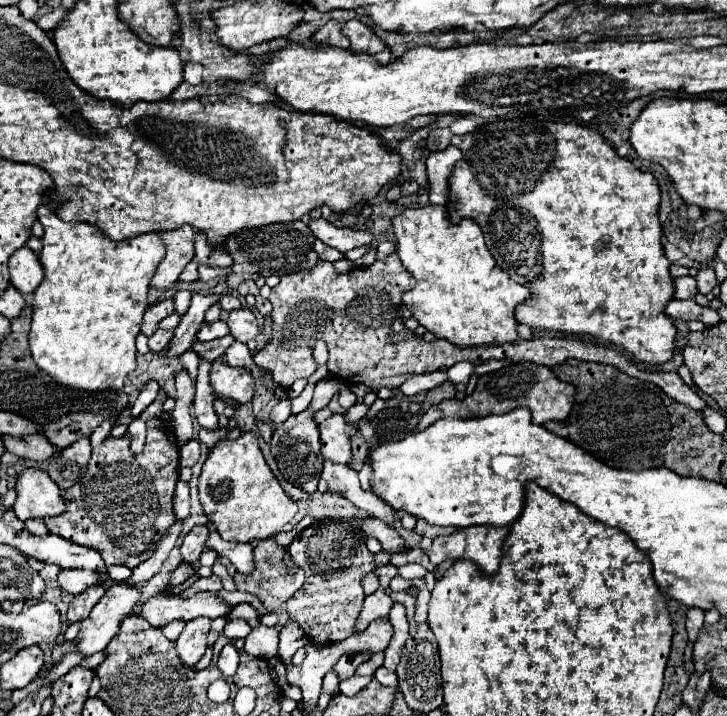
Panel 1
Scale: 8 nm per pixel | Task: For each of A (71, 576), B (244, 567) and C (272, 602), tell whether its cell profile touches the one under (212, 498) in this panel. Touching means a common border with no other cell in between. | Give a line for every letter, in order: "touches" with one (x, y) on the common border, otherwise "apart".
A: apart
B: touches (227, 539)
C: touches (263, 539)

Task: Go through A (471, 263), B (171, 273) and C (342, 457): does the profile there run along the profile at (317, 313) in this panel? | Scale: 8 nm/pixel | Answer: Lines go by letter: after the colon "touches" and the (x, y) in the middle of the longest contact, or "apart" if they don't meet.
A: touches (476, 346)
B: apart
C: apart

